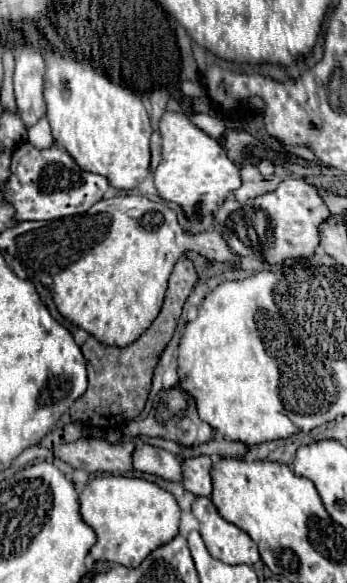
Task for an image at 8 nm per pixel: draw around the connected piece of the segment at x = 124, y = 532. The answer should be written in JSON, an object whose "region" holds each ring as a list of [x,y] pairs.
{"region":[[[100,475],[92,479],[80,493],[80,517],[96,533],[96,543],[90,549],[94,561],[120,563],[138,567],[156,547],[172,541],[178,535],[180,507],[176,499],[158,485],[120,475]]]}

